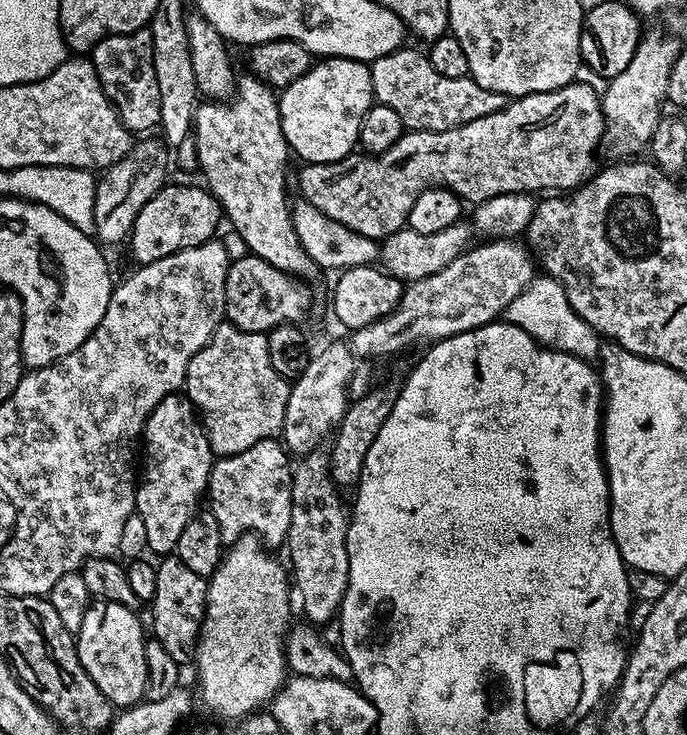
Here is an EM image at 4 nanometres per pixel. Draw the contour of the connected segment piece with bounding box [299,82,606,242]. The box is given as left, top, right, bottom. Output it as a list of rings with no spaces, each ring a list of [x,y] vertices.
[[[573,82],[562,86],[561,89],[521,96],[513,99],[511,102],[505,103],[502,110],[498,110],[494,114],[486,114],[486,118],[474,118],[474,122],[466,122],[462,126],[451,128],[450,130],[442,130],[441,132],[405,131],[404,135],[398,138],[398,142],[394,142],[394,146],[390,146],[390,150],[379,154],[353,154],[349,156],[348,159],[339,160],[333,164],[304,164],[300,172],[299,195],[303,197],[303,199],[309,200],[314,206],[318,206],[318,210],[322,210],[322,214],[327,214],[330,218],[334,218],[334,222],[342,222],[342,226],[346,226],[350,230],[358,230],[358,234],[366,234],[366,238],[380,242],[394,235],[395,232],[400,231],[401,228],[407,225],[408,215],[410,214],[411,208],[414,206],[414,202],[418,198],[418,194],[422,194],[431,188],[446,187],[464,202],[468,202],[468,200],[483,202],[495,196],[510,194],[511,192],[540,194],[543,188],[552,188],[548,190],[579,189],[581,185],[589,179],[590,173],[593,171],[592,159],[596,156],[596,147],[599,146],[600,140],[602,144],[606,136],[606,121],[601,97],[590,85],[580,83],[581,82]]]

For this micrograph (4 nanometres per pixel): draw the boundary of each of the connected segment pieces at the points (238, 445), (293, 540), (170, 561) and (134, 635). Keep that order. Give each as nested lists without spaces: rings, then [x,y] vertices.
[[[221,322],[208,339],[208,345],[198,354],[194,354],[194,358],[190,358],[184,375],[183,391],[192,401],[204,425],[213,457],[242,454],[242,450],[250,450],[254,442],[279,437],[284,431],[290,384],[282,378],[282,374],[278,374],[278,370],[274,370],[270,362],[268,337],[265,333],[247,332],[231,322]]]
[[[327,451],[309,452],[295,465],[286,549],[292,559],[290,576],[298,593],[298,604],[304,607],[303,619],[312,626],[328,624],[331,620],[333,623],[337,619],[350,578],[350,558],[346,554],[350,512],[344,509],[344,500],[336,492],[340,493],[332,480]]]
[[[169,554],[156,564],[158,574],[158,590],[154,590],[154,598],[150,602],[152,608],[151,635],[162,642],[166,654],[174,658],[178,665],[187,665],[196,655],[196,644],[200,641],[200,627],[204,621],[206,598],[208,597],[208,580],[194,574],[186,562],[182,562],[175,554]]]
[[[96,600],[88,605],[86,618],[75,633],[78,658],[83,662],[86,674],[108,696],[117,709],[130,708],[145,699],[144,691],[148,675],[146,674],[146,650],[140,636],[140,620],[133,609],[123,608],[118,602]]]

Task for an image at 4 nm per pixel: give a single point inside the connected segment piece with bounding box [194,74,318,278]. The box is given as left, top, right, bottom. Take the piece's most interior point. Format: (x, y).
(244, 155)

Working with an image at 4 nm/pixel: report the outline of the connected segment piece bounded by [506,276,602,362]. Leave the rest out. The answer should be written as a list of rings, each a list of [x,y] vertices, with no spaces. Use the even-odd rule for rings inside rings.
[[[535,277],[526,290],[522,290],[522,294],[510,302],[506,313],[507,323],[526,330],[526,334],[546,348],[554,348],[589,362],[595,361],[600,355],[601,337],[569,306],[564,287],[552,277],[541,277]]]

